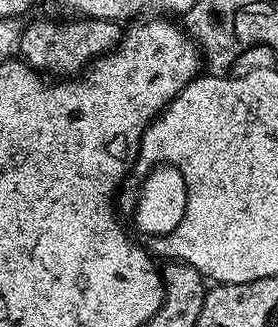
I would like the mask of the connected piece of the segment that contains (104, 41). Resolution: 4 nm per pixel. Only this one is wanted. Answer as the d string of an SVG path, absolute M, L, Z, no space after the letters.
M93 17L68 19L61 25L52 21L36 21L26 25L20 35L19 56L32 69L60 79L71 79L84 72L97 57L103 57L120 43L122 29L115 21L99 21Z

